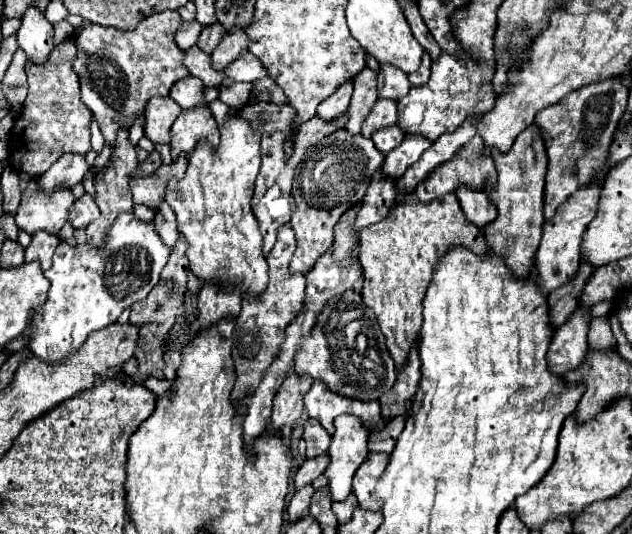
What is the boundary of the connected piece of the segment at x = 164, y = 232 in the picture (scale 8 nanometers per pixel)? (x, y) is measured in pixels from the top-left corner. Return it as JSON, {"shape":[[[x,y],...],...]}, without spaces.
{"shape":[[[163,203],[159,209],[157,209],[157,215],[155,215],[155,231],[157,235],[163,239],[163,243],[167,243],[169,249],[175,249],[175,243],[179,241],[179,235],[177,235],[177,223],[175,223],[175,215],[173,215],[173,209]]]}

